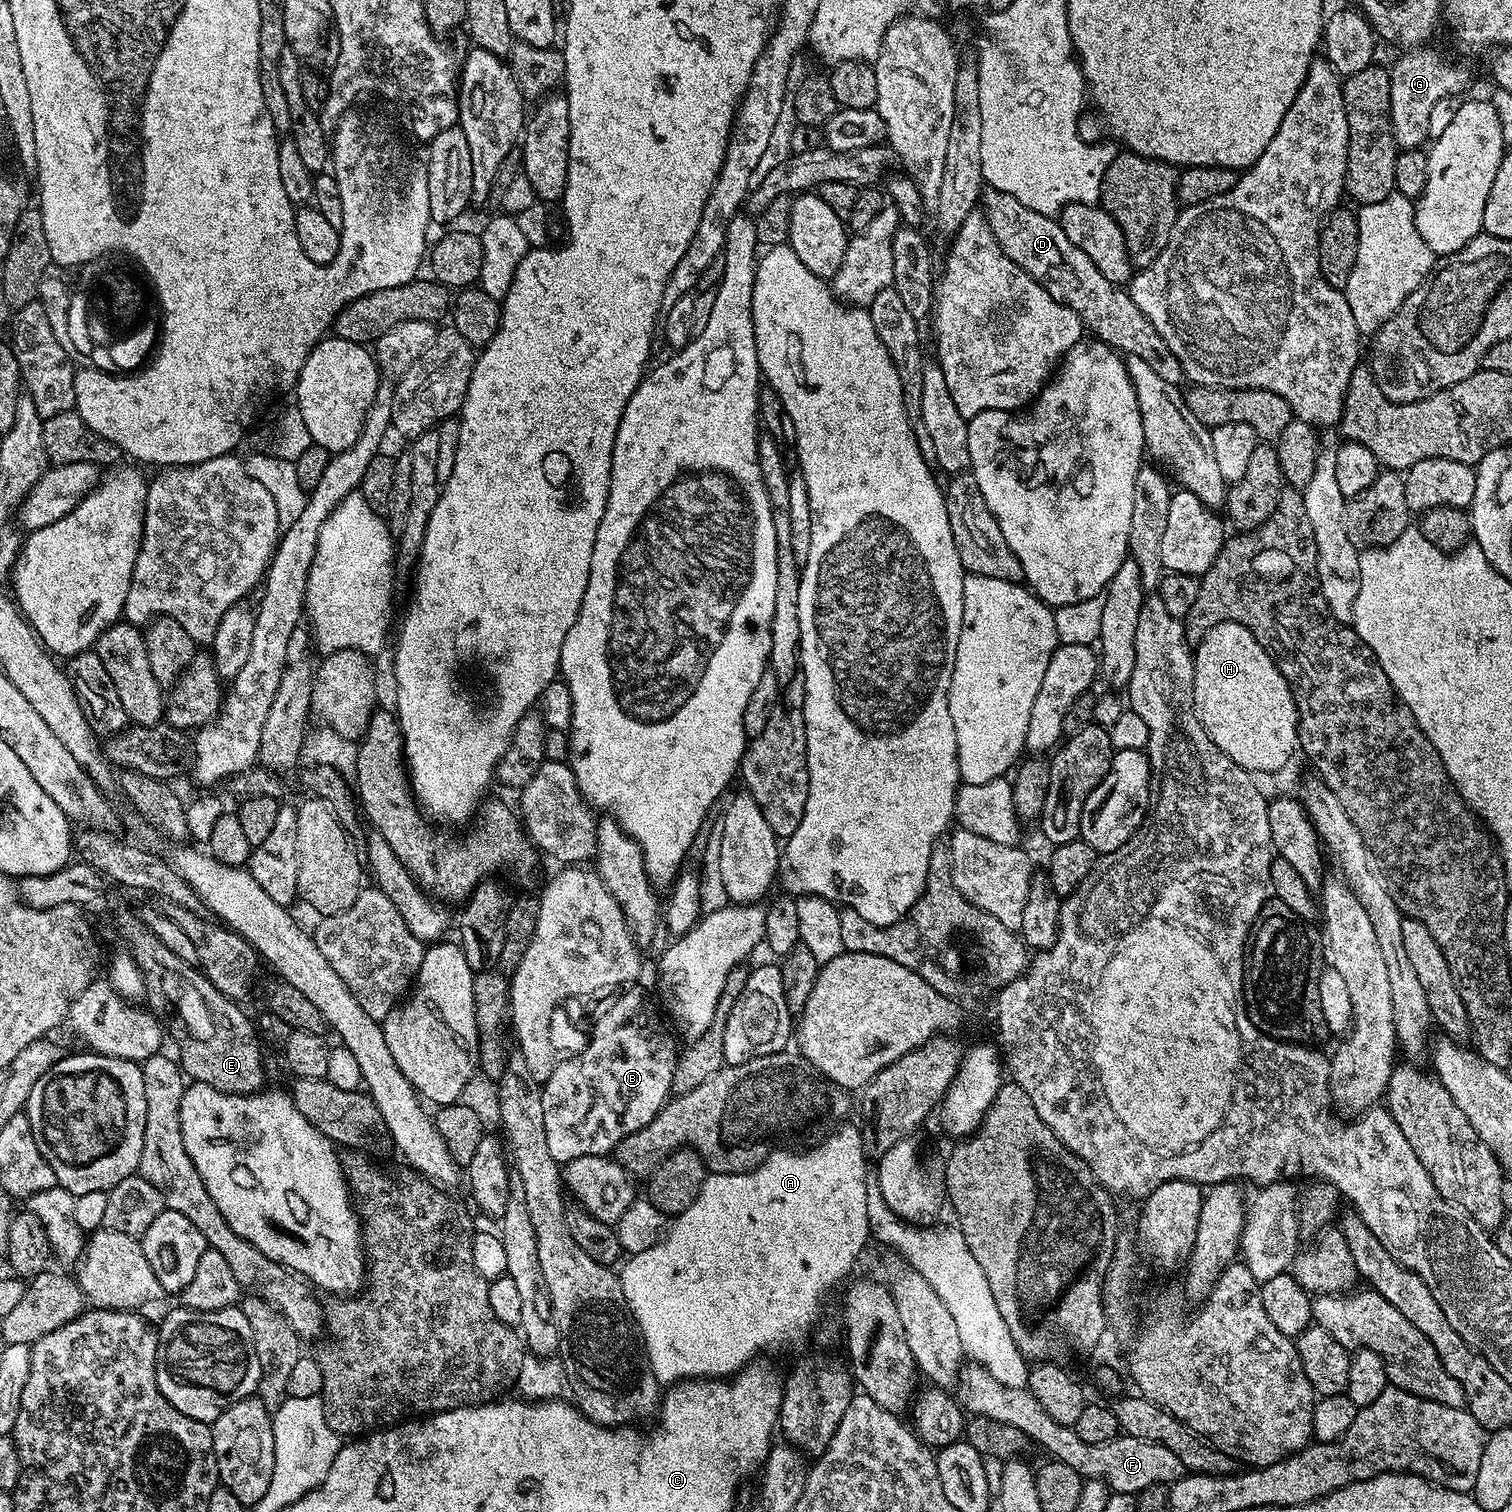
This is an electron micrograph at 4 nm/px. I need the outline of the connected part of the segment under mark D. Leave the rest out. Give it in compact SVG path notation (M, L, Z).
M990 187L983 189L982 211L990 230L994 230L994 238L998 238L998 246L1004 248L1006 258L1022 266L1022 270L1026 270L1026 274L1030 274L1030 278L1034 278L1056 301L1074 310L1095 339L1109 344L1125 357L1142 358L1163 381L1179 386L1185 383L1182 362L1178 362L1174 350L1162 342L1162 334L1154 330L1154 322L1138 310L1131 291L1107 280L1098 271L1098 266L1066 238L1066 230L1062 230L1059 219L1038 214L1038 210L1022 206L1018 198L1010 198L1010 194L1002 194L1002 190Z

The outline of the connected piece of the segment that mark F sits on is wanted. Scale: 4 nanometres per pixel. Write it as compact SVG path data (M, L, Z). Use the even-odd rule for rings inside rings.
M965 1363L958 1381L958 1403L965 1413L971 1414L973 1417L989 1416L995 1421L1006 1422L1006 1424L1016 1426L1018 1430L1022 1430L1022 1434L1027 1436L1027 1439L1033 1445L1034 1443L1041 1444L1049 1452L1047 1455L1051 1459L1066 1462L1066 1466L1074 1466L1074 1470L1078 1470L1078 1474L1082 1478L1104 1481L1112 1492L1130 1492L1135 1494L1146 1490L1146 1486L1172 1484L1186 1474L1186 1469L1182 1466L1178 1454L1173 1454L1171 1450L1166 1450L1166 1446L1158 1446L1158 1442L1146 1442L1146 1438L1134 1438L1133 1436L1121 1434L1116 1439L1110 1442L1102 1442L1101 1444L1082 1442L1082 1438L1078 1438L1075 1427L1067 1428L1058 1422L1054 1422L1054 1418L1050 1418L1050 1414L1046 1414L1046 1410L1042 1410L1042 1406L1036 1401L1034 1394L1028 1391L1027 1387L1004 1386L980 1364Z

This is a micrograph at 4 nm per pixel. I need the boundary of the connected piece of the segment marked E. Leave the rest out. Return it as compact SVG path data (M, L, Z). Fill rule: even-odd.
M122 911L116 918L118 926L126 940L129 955L143 974L145 1001L147 1007L154 1012L171 1007L178 1018L178 1027L172 1034L178 1044L178 1063L185 1075L195 1083L202 1083L222 1089L224 1092L252 1095L261 1091L264 1084L264 1070L262 1068L262 1042L255 1028L253 1017L248 1016L237 1001L226 997L211 980L205 977L199 967L181 960L158 940L158 936L148 929L146 924L134 912Z

